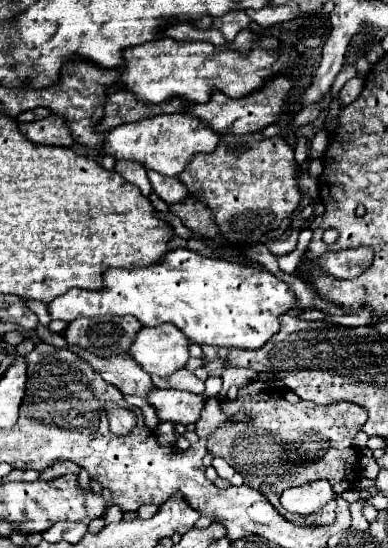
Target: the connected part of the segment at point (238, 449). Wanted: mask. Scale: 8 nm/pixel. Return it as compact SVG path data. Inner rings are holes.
M258 381L256 399L254 396L244 396L256 395L256 389L250 389L248 385L240 389L236 400L222 402L221 408L225 408L228 420L208 437L206 447L214 457L226 459L228 465L234 467L244 477L244 485L260 491L274 505L274 509L288 521L294 523L294 519L302 519L296 525L330 525L334 521L336 501L328 501L314 515L300 517L282 509L278 499L284 489L312 483L318 479L330 481L334 493L338 495L350 489L354 481L354 465L356 465L356 475L360 471L358 451L354 449L352 439L368 421L368 413L364 407L356 403L348 403L348 401L338 401L330 405L318 405L312 401L290 404L283 398L282 393L279 396L276 391L268 392L270 389L272 389L270 383ZM286 407L288 407L288 413L286 413ZM238 412L250 415L252 421L232 423L230 417ZM316 461L324 461L324 469L312 469L312 463ZM298 463L308 463L308 473L292 473L290 471L292 465L298 465Z

